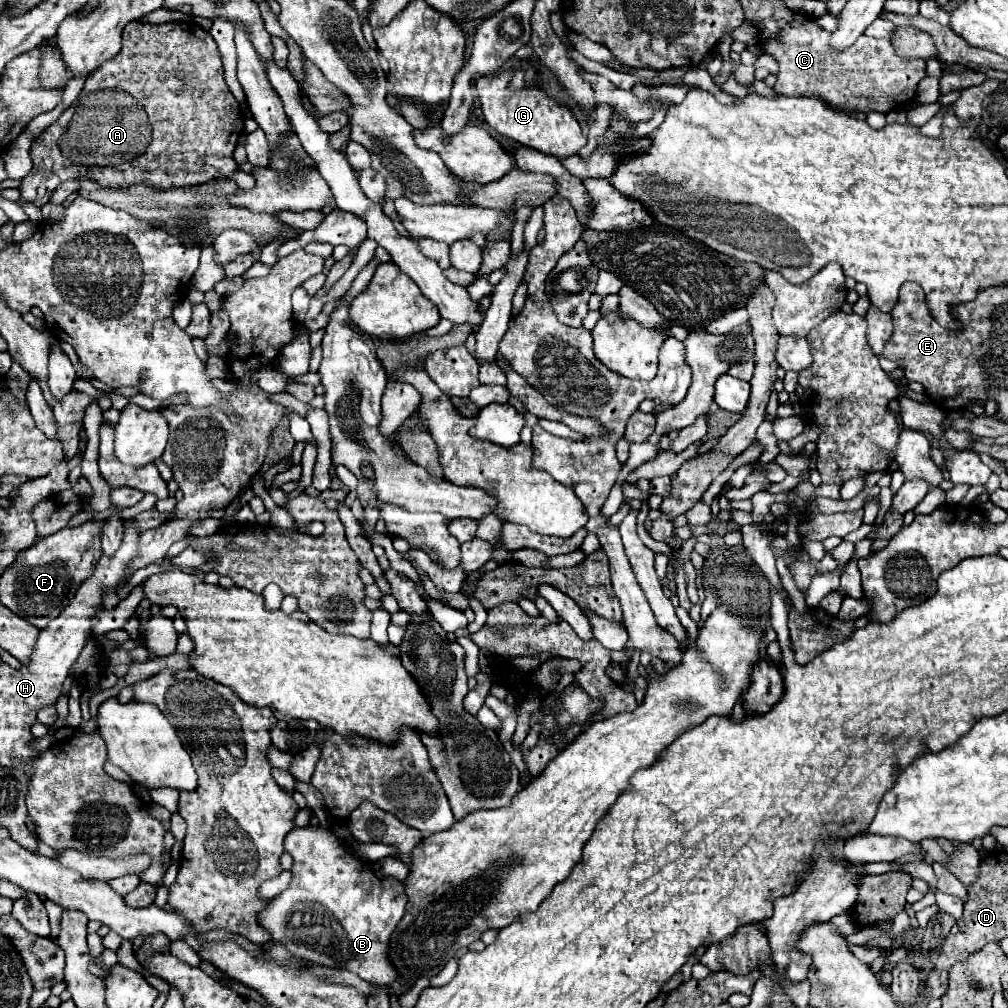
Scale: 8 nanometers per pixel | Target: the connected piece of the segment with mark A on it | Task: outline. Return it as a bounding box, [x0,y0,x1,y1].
[21,22,255,206]

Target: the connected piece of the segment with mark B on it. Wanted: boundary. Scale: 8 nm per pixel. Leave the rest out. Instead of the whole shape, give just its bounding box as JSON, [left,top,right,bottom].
[257,826,407,982]

